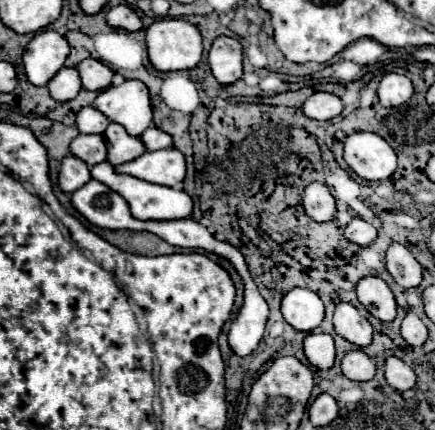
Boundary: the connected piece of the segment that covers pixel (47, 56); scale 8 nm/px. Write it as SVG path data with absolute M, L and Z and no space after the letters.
M46 29L34 35L24 51L24 69L32 85L48 85L48 81L62 69L70 45L66 37L54 29Z

